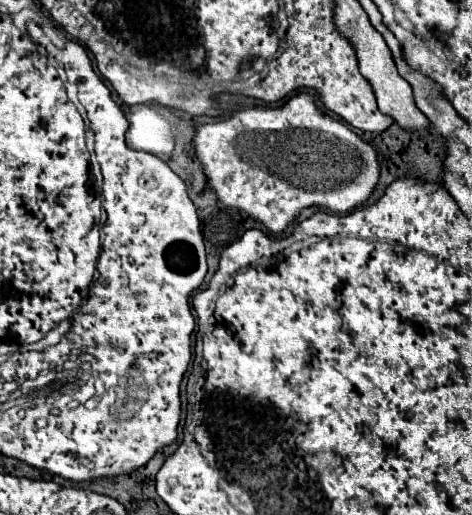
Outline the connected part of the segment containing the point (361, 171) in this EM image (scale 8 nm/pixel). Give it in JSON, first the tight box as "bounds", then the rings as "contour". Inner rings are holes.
{"bounds":[196,92,378,234],"contour":[[[310,92],[298,94],[282,108],[252,106],[222,122],[196,128],[196,154],[218,200],[250,214],[276,234],[306,206],[326,206],[336,212],[360,206],[378,182],[374,148],[342,122],[314,112],[310,100],[314,102]]]}

